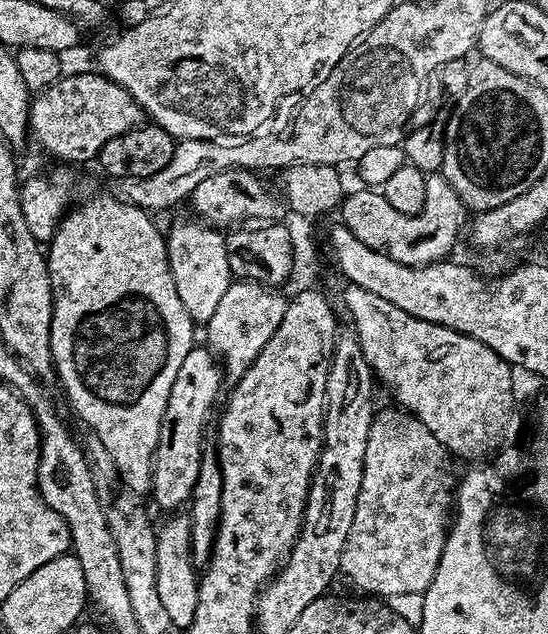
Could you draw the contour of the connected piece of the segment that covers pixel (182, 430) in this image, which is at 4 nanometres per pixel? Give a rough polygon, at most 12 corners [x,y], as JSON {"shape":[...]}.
{"shape":[[210,348],[185,355],[155,448],[150,496],[188,504],[225,382]]}

